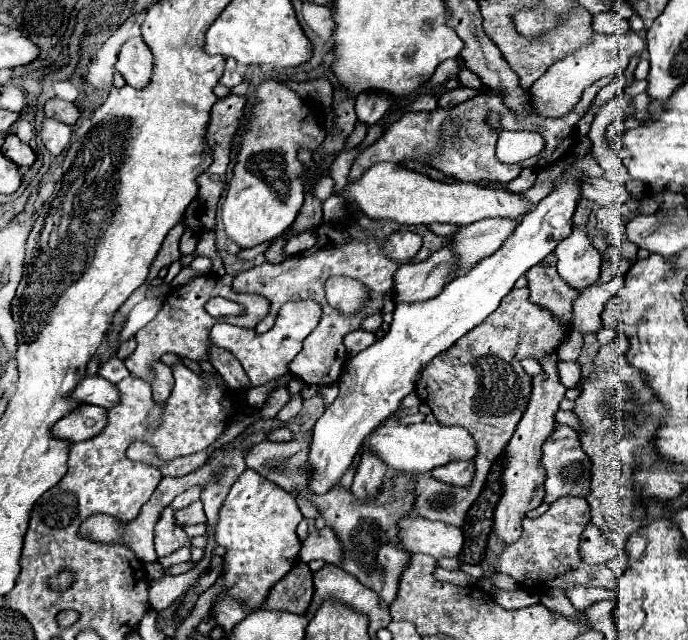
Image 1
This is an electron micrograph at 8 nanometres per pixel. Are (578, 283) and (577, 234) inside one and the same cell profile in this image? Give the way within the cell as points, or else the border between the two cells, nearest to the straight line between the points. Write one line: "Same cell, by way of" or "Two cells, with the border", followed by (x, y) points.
Same cell, by way of (568, 271)

